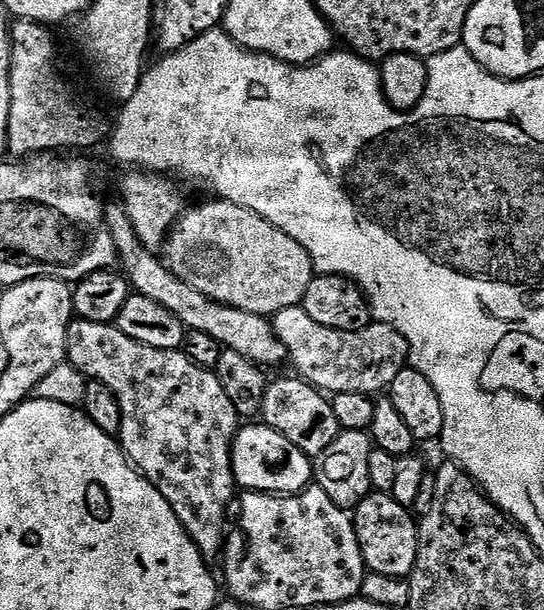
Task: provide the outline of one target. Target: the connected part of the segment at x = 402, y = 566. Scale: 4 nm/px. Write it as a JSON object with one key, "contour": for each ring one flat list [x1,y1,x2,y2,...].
{"contour":[[371,490,370,495,364,497,364,501,360,501,357,507,353,508,354,528,356,537,360,541,360,553,366,562,367,572,384,573,384,577,396,577,397,579,406,579,414,572,418,552,419,520,413,519,410,514,412,514,411,508,400,505,400,501,396,501,393,495,385,491]]}

